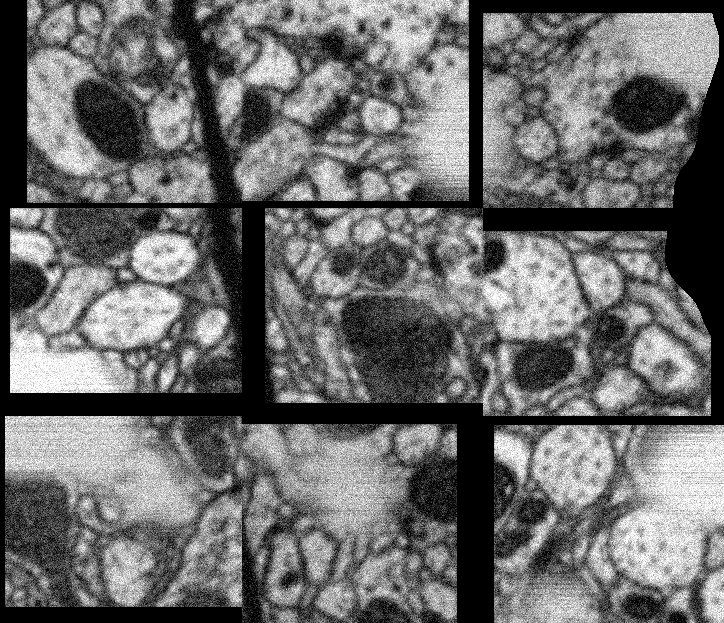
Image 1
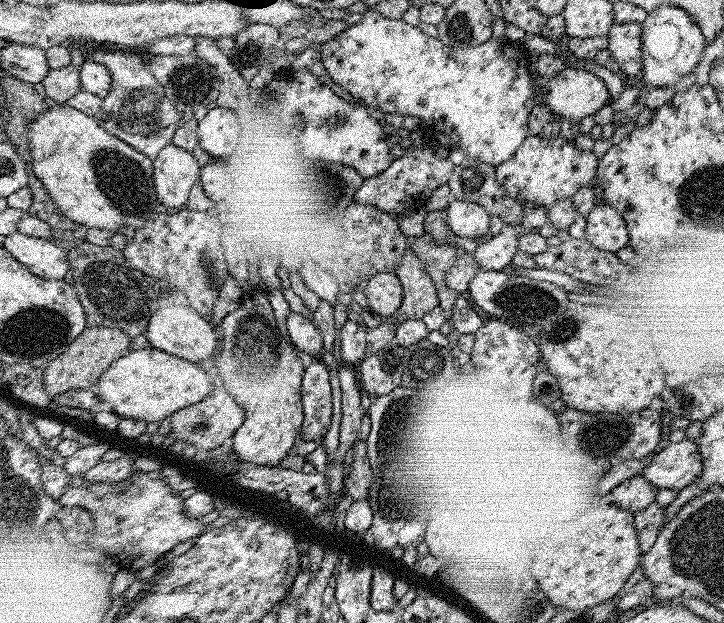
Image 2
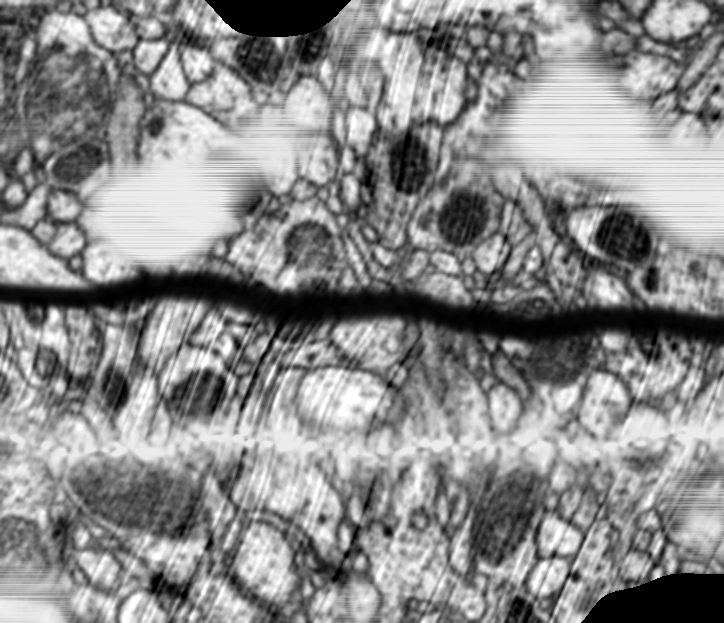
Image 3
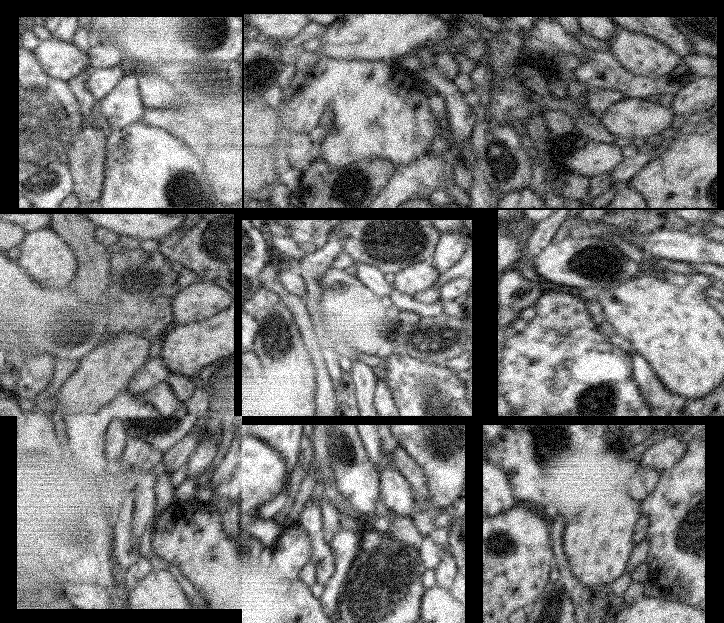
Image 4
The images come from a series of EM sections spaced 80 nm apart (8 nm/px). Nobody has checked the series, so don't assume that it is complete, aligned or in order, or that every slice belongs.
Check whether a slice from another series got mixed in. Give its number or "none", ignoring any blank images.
none

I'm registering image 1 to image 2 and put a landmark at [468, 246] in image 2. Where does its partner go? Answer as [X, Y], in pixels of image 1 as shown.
[389, 144]

